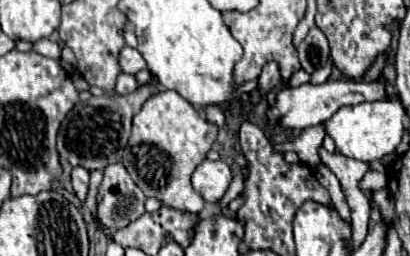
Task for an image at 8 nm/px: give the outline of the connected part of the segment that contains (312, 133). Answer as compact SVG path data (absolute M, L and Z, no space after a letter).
M321 125L317 127L309 127L303 129L299 137L293 137L287 145L275 145L277 151L297 151L299 159L303 163L307 163L309 167L317 167L321 163L319 157L319 147L323 145L323 137L325 137L325 129L321 129Z

